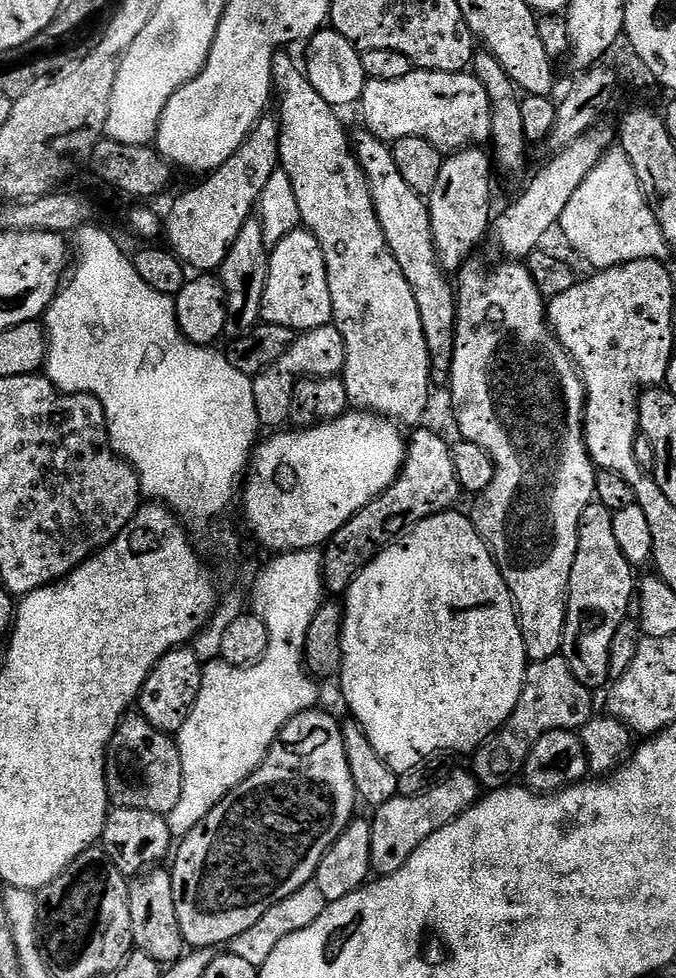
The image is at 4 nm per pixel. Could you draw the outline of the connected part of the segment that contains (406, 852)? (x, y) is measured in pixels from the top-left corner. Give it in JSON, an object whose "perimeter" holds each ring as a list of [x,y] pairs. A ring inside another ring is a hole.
{"perimeter":[[[453,771],[441,784],[436,784],[420,796],[396,795],[390,802],[386,802],[381,808],[375,809],[370,823],[372,833],[370,834],[370,858],[372,859],[372,872],[377,877],[389,876],[402,866],[442,826],[446,826],[450,821],[457,820],[468,808],[476,803],[481,795],[482,789],[471,771]]]}

